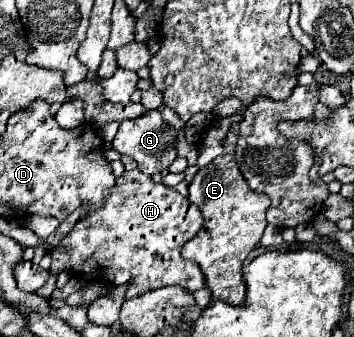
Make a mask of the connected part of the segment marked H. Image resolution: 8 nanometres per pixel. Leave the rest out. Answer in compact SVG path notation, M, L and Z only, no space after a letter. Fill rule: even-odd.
M138 169L124 171L110 191L102 209L80 219L70 235L50 251L50 275L76 273L90 283L126 285L126 299L178 285L188 293L204 287L202 271L196 263L182 259L182 245L204 225L202 213L184 195L164 183L154 183Z

